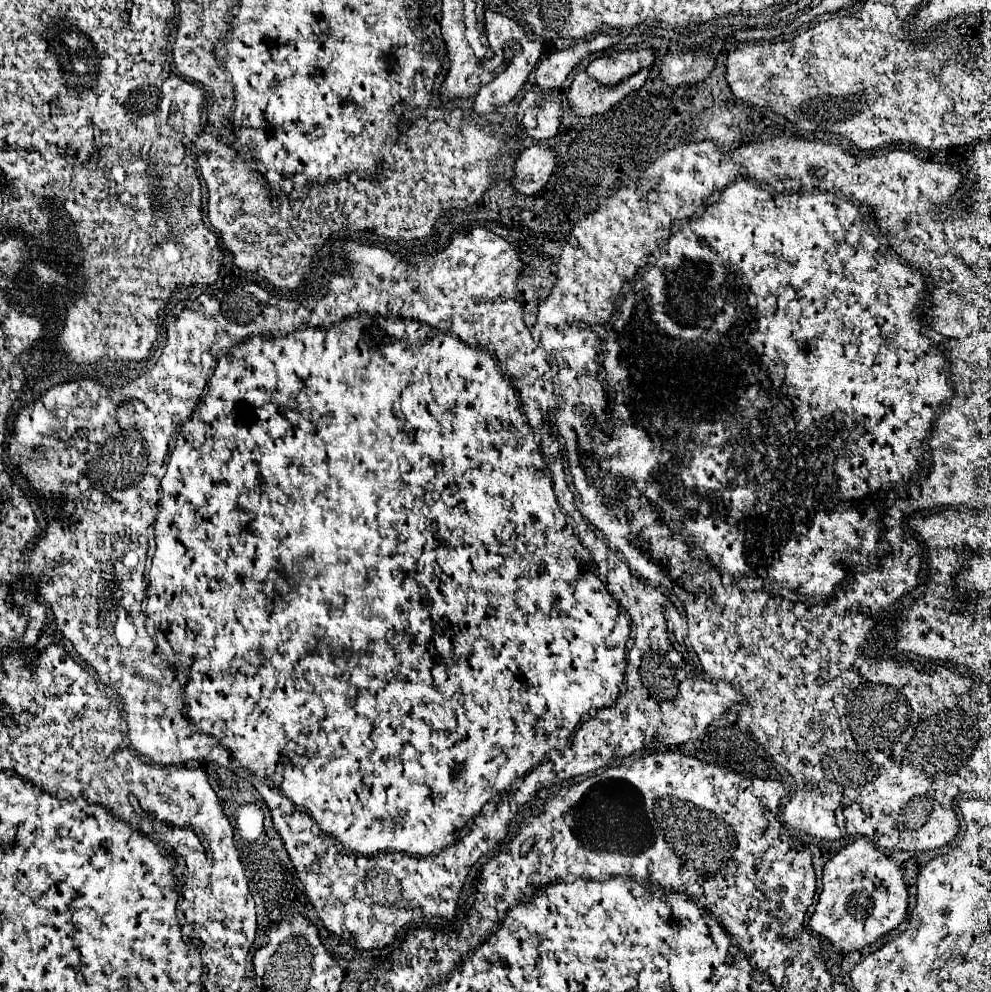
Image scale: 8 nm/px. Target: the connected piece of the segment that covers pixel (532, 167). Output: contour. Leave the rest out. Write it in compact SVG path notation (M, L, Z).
M534 144L532 148L524 150L514 166L514 180L512 186L520 194L536 194L544 188L544 184L550 180L554 166L556 166L556 152L550 146Z

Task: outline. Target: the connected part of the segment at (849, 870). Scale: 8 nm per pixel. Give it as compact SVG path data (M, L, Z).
M856 838L826 862L820 900L808 924L820 938L828 940L836 952L846 954L862 950L894 930L906 918L906 912L908 888L900 864L888 858L870 840Z

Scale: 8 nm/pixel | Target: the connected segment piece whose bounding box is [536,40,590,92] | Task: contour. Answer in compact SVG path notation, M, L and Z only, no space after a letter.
M581 40L572 48L550 52L536 68L536 86L544 92L560 88L566 76L589 54L588 44L588 40Z

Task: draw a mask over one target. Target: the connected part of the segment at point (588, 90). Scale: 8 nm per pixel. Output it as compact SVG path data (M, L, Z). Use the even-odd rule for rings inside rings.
M580 70L574 76L574 82L568 92L568 106L572 106L572 110L576 110L582 116L600 114L606 112L626 94L640 90L642 82L646 82L644 70L632 74L630 78L626 78L626 82L620 82L618 86L602 86L600 82L594 82L594 78L588 78L584 70Z

